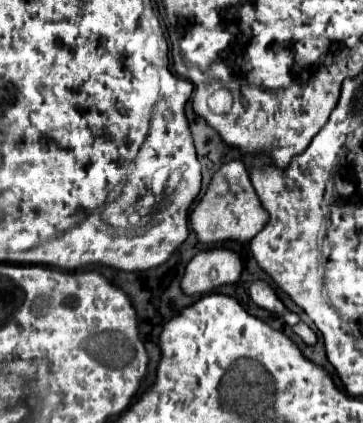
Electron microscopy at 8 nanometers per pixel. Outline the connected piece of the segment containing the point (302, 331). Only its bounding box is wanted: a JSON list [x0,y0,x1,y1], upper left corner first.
[294,323,316,345]

